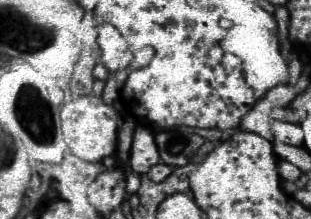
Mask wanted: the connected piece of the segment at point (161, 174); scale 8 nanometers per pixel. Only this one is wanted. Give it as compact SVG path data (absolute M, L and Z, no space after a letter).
M156 164L156 166L152 166L152 170L148 172L148 178L152 180L152 182L164 182L168 176L172 174L172 166L168 166L168 164Z

